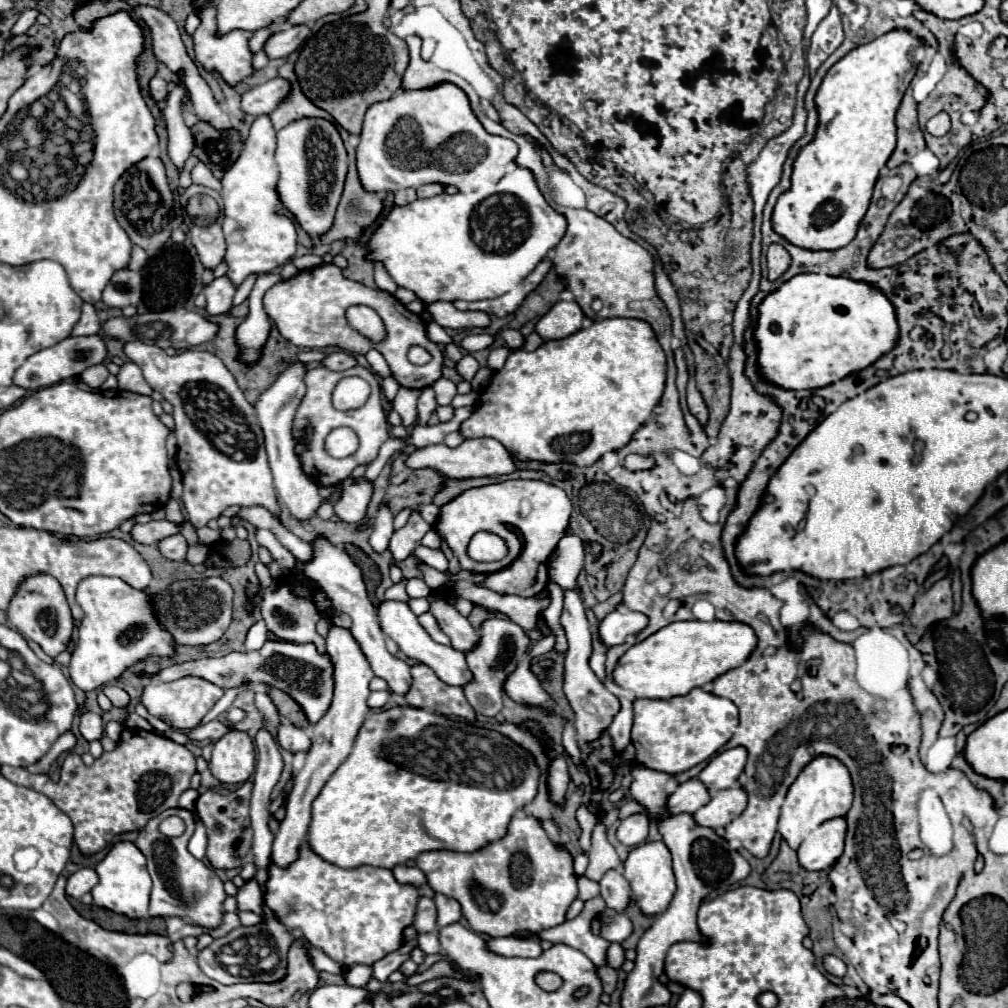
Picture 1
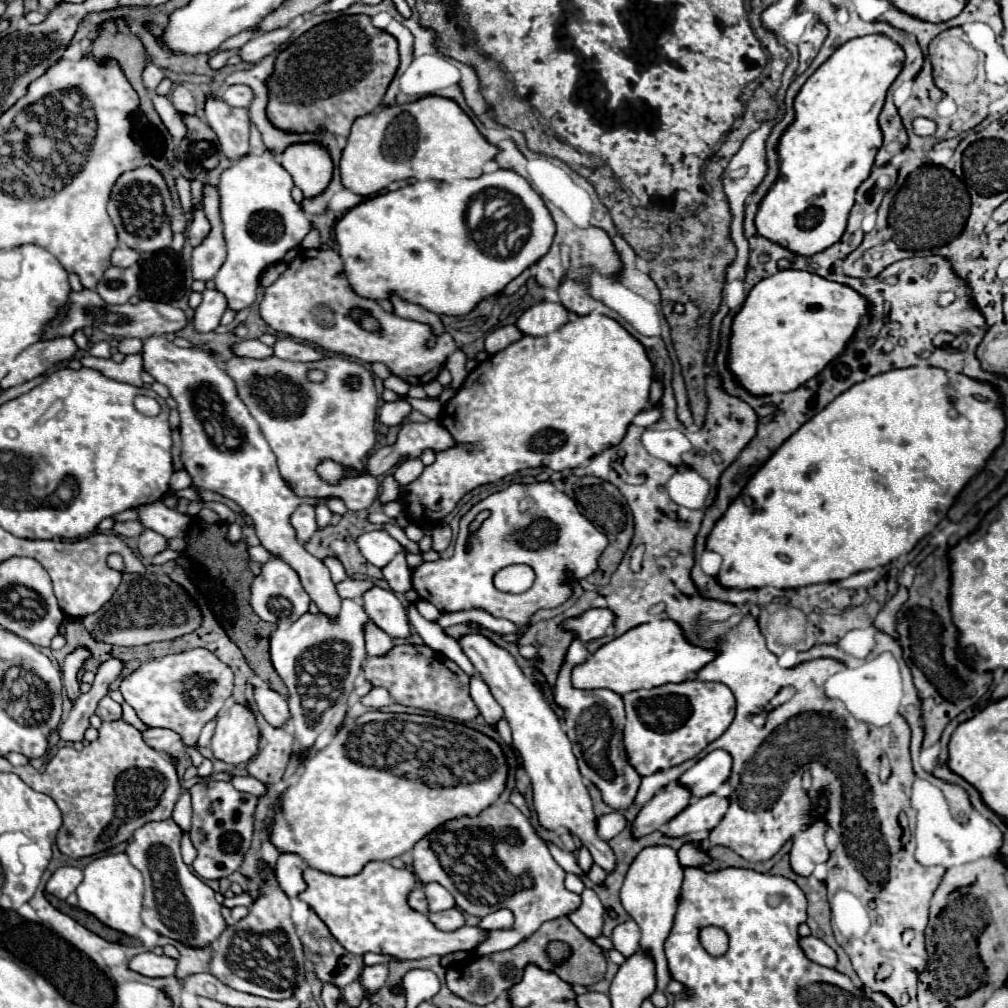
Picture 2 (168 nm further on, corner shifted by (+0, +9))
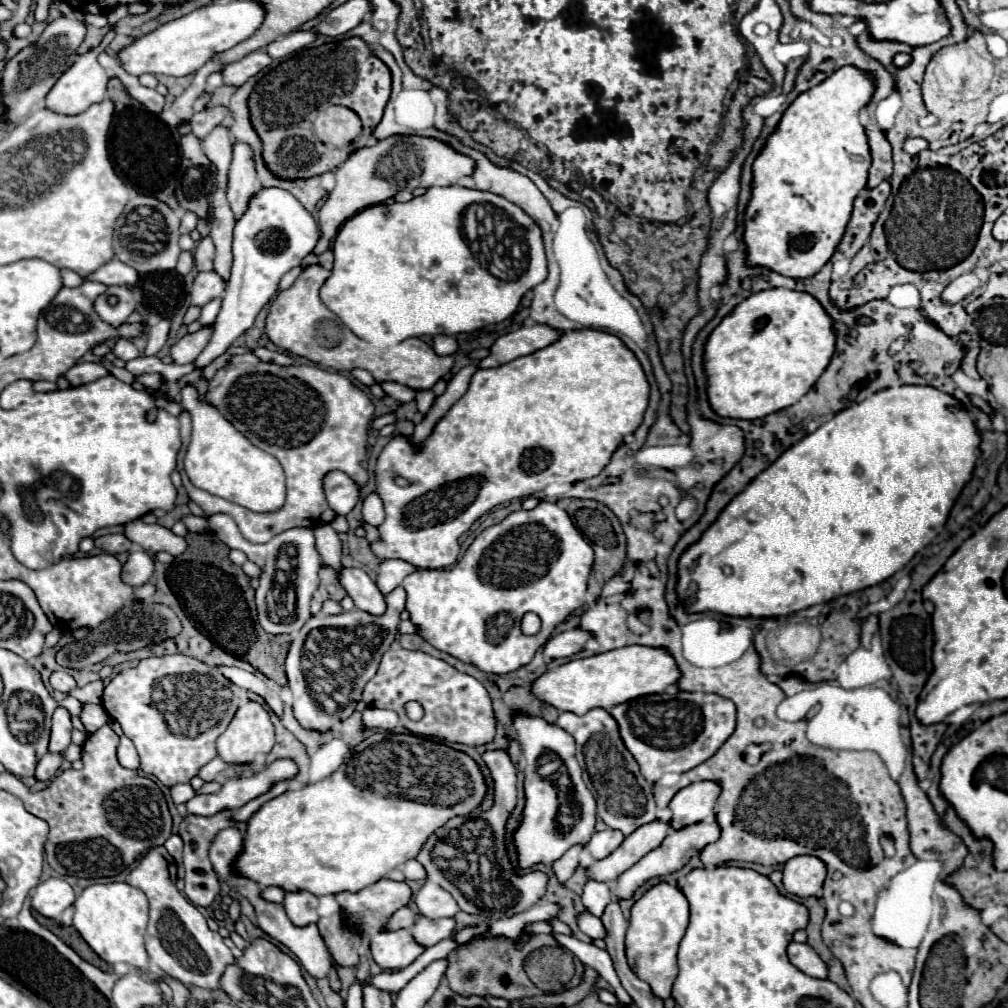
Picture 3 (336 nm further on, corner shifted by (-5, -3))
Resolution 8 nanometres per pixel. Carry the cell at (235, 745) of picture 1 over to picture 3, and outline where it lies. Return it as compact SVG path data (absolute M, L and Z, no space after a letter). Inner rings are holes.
M254 701L242 703L216 745L218 755L232 765L252 763L258 755L268 755L274 747L274 727L268 709Z

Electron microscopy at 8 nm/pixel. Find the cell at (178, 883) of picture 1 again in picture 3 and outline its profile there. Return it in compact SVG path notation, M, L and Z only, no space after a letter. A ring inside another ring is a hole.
M154 847L146 851L134 869L128 873L128 883L142 889L150 901L150 921L144 935L146 951L150 959L168 975L190 987L218 989L220 975L226 965L234 961L232 951L224 943L218 931L208 927L206 917L192 905L182 891L176 887L176 871L172 869L170 859L164 855L164 847Z

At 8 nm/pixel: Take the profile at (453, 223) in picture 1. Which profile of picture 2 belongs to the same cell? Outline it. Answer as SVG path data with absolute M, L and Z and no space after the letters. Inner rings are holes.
M499 169L491 175L481 175L477 179L459 183L417 181L403 189L361 201L335 223L335 243L343 259L343 275L347 277L347 283L357 295L373 301L397 295L403 301L421 305L423 309L437 315L461 317L471 313L483 299L501 293L507 283L537 263L551 247L555 223L543 199L531 189L527 181L523 181L523 177L515 177L515 171ZM485 189L493 189L499 197L495 197L497 201L491 201L491 217L487 217L487 239L471 239L469 227L465 223L465 211L471 197Z

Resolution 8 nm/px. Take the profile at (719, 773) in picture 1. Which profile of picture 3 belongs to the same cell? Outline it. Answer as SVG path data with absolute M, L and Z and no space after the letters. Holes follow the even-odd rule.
M696 781L680 789L670 801L672 827L680 829L698 821L704 821L714 813L714 805L720 797L722 787L714 781Z

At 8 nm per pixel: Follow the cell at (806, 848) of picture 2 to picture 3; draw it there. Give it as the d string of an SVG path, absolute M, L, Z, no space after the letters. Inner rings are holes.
M798 855L784 865L784 887L798 897L820 897L826 879L826 863L814 855Z

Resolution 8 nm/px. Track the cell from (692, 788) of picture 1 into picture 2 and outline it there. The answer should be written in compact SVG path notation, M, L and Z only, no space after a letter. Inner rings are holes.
M679 783L665 787L649 803L641 807L631 825L631 835L645 837L653 831L659 831L667 821L671 821L677 813L681 813L687 807L689 799L691 793L687 787L681 787Z

